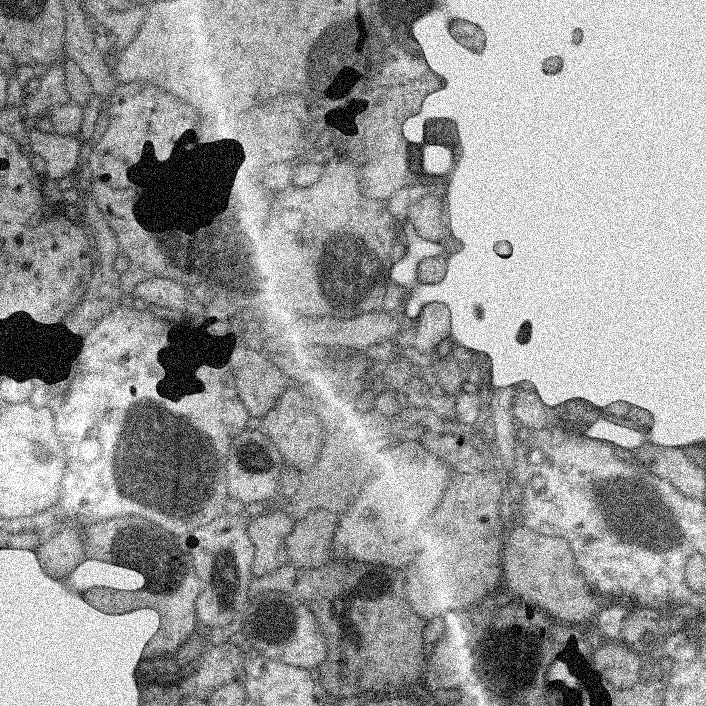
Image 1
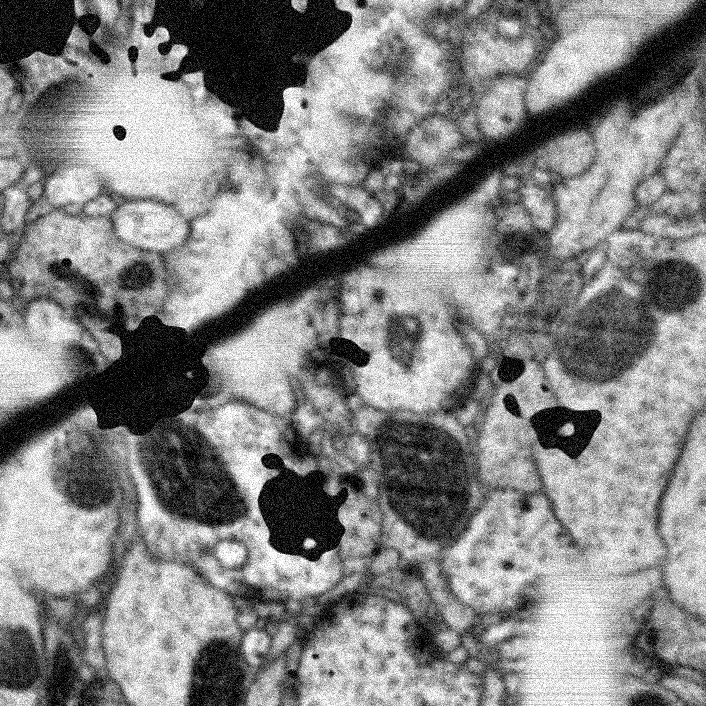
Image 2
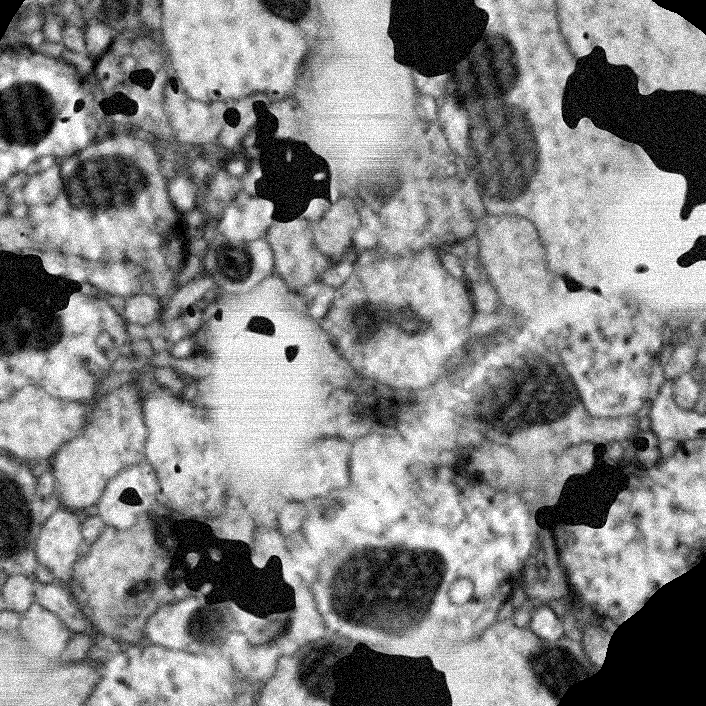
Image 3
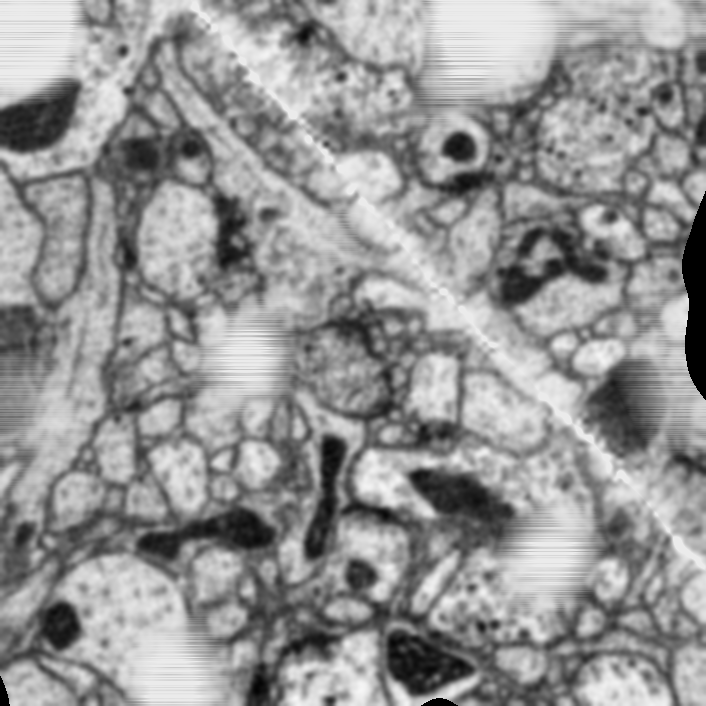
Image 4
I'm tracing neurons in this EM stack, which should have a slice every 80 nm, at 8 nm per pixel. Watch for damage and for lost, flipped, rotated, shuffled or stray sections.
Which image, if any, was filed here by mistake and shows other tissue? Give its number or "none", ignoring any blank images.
none

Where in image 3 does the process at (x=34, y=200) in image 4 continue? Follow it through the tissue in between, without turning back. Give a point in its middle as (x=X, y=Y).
(x=510, y=252)

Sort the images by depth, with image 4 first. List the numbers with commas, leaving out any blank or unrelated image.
4, 2, 3, 1

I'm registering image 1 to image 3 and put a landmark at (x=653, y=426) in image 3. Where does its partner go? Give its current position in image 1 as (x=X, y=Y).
(x=63, y=163)

